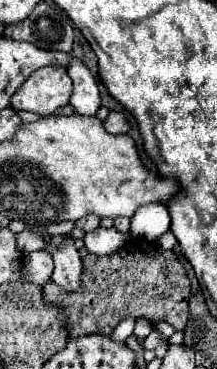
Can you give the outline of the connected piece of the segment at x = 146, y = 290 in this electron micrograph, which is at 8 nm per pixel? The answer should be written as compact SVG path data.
M132 237L112 255L94 255L88 253L82 259L82 283L78 291L64 291L54 281L48 281L44 287L44 299L48 303L56 303L66 311L68 317L68 329L70 337L100 333L100 335L112 335L114 327L126 319L126 317L146 317L150 321L168 321L176 331L184 331L188 321L188 299L190 299L190 281L186 277L186 271L182 263L178 261L174 251L164 251L158 245Z

